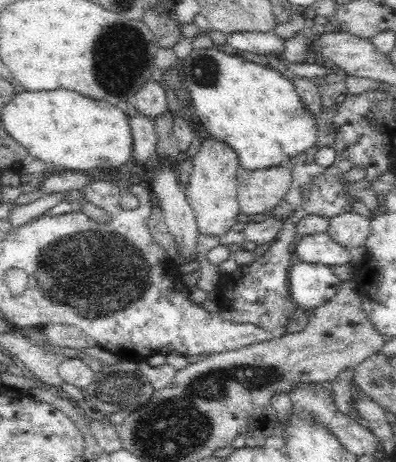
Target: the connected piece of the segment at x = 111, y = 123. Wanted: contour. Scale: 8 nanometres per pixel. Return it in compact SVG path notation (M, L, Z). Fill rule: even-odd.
M52 90L52 92L20 92L1 110L1 119L6 132L20 143L29 154L47 165L56 164L61 170L94 170L94 168L114 169L126 164L133 153L133 136L126 111L104 100L92 100L80 96L74 90Z

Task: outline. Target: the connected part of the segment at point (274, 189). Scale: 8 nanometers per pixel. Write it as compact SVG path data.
M280 164L266 169L246 170L239 167L236 171L237 201L239 212L244 214L262 214L277 207L290 190L293 181L291 170L287 164Z

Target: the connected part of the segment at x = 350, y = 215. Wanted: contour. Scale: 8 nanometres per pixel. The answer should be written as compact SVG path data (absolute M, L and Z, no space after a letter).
M355 211L342 212L329 219L327 233L342 246L353 249L365 244L371 233L371 219Z

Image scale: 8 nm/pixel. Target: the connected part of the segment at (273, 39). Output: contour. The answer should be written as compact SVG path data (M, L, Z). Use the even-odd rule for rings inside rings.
M230 32L225 35L225 42L236 50L256 52L256 54L270 54L270 52L282 52L284 39L274 32Z

